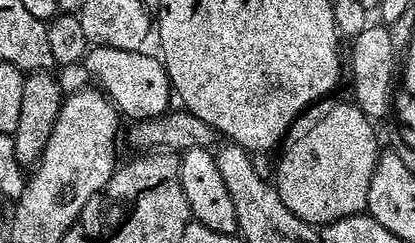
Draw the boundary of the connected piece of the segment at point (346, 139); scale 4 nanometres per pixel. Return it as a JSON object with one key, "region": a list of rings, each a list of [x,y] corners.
{"region":[[[335,105],[320,121],[315,121],[287,150],[275,169],[273,184],[281,195],[281,203],[293,211],[312,227],[322,227],[342,217],[351,217],[354,213],[362,213],[367,207],[369,183],[373,179],[375,161],[379,158],[381,146],[375,138],[372,118],[367,117],[358,105]]]}

